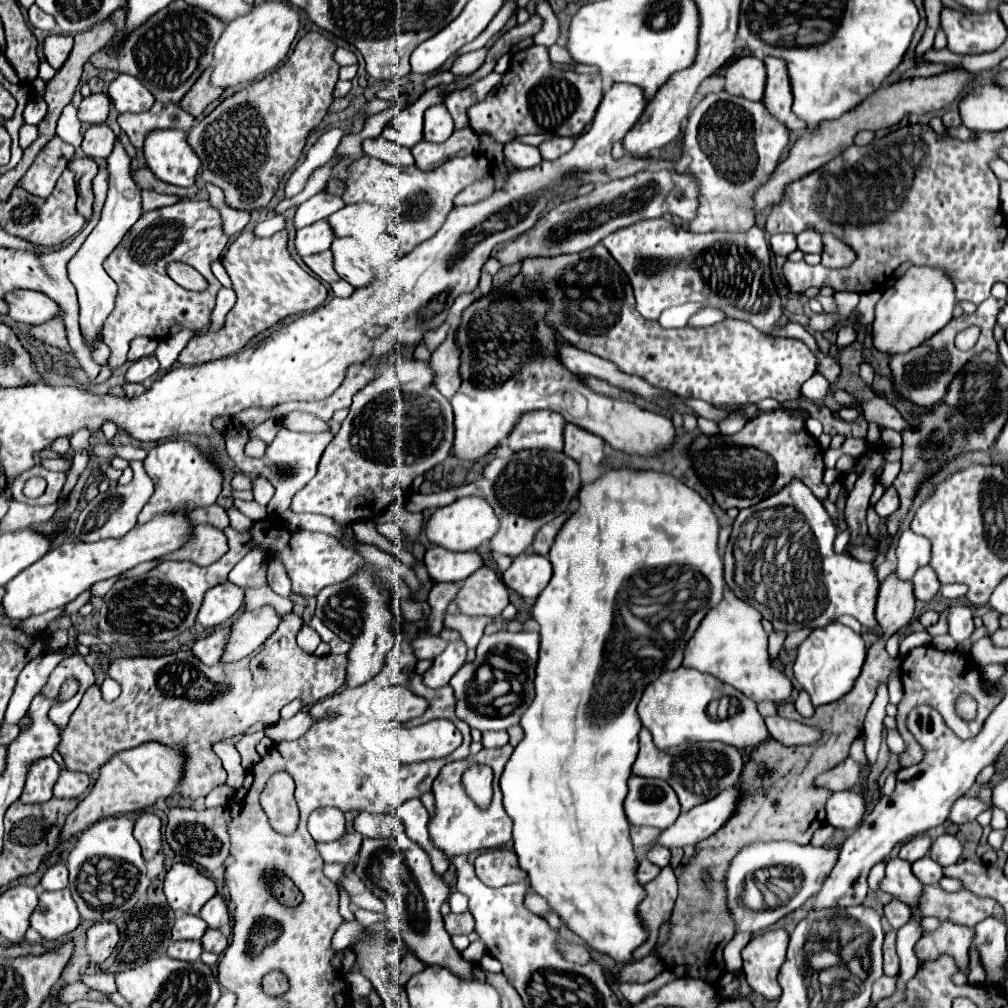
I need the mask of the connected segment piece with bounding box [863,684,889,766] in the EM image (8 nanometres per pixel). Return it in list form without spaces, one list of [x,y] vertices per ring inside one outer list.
[[[887,686],[877,688],[877,696],[867,712],[865,718],[865,728],[863,728],[863,736],[865,736],[865,752],[869,758],[869,764],[873,766],[877,760],[879,752],[879,744],[883,740],[883,718],[885,718],[885,706],[889,702],[889,694],[887,694]]]

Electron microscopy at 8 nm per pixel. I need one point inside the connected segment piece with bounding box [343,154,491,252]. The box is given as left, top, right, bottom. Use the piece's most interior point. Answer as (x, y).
(421, 199)

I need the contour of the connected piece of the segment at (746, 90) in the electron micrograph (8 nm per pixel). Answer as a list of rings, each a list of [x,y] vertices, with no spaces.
[[[737,58],[725,70],[725,92],[747,100],[761,100],[765,90],[765,64],[759,58]]]

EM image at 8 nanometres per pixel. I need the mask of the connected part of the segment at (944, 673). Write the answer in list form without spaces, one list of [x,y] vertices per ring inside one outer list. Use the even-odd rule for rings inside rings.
[[[927,644],[927,646],[919,646],[919,648],[913,648],[901,662],[901,682],[903,682],[903,700],[897,704],[897,730],[903,734],[903,740],[905,740],[905,752],[899,754],[899,766],[901,768],[907,768],[907,766],[913,766],[917,764],[921,758],[923,758],[923,752],[921,752],[921,746],[913,740],[913,734],[905,728],[905,716],[911,712],[911,708],[915,708],[917,704],[929,704],[931,708],[937,708],[941,712],[941,716],[945,718],[945,722],[949,724],[949,728],[963,740],[967,738],[973,738],[981,732],[987,716],[993,712],[993,708],[1001,702],[1003,694],[1001,692],[995,692],[995,694],[989,694],[983,686],[983,678],[981,678],[981,670],[979,666],[973,662],[973,658],[969,654],[961,654],[957,650],[953,652],[943,652],[943,650],[937,650],[933,644]],[[961,692],[967,692],[971,694],[977,704],[979,704],[979,712],[977,712],[977,718],[973,722],[965,722],[961,720],[957,714],[955,714],[955,700]]]

